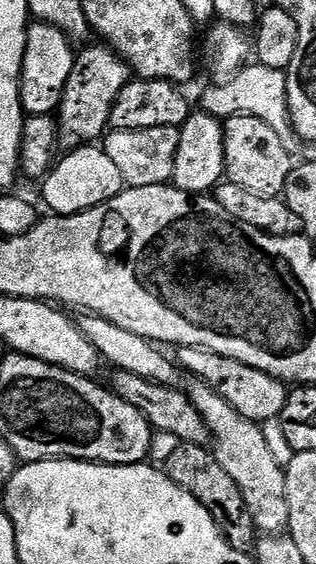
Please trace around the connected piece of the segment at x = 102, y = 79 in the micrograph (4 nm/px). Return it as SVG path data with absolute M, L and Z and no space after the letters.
M93 44L83 47L75 55L72 74L68 74L68 86L64 86L62 100L58 103L58 134L61 147L66 150L90 146L105 137L116 97L132 79L129 66L114 53L113 48Z

